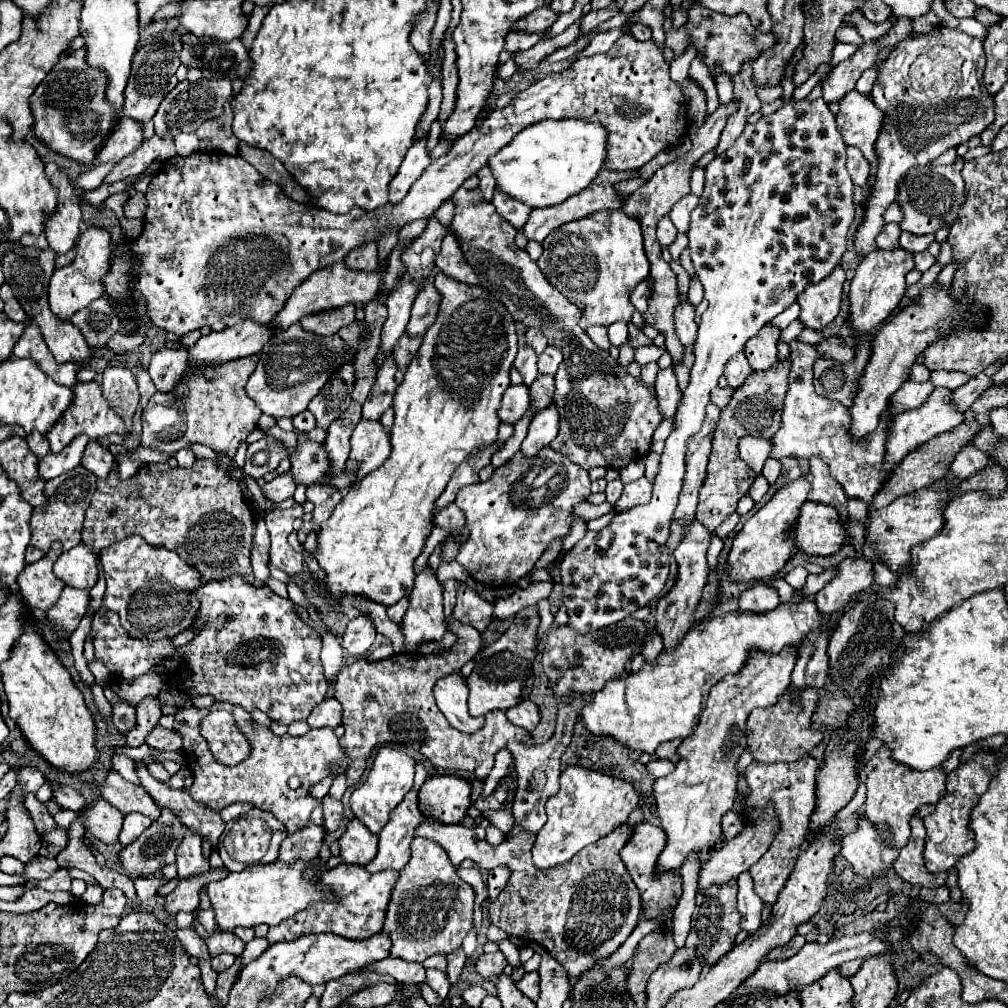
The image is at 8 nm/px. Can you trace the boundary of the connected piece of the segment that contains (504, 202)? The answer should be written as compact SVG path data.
M505 193L493 195L493 205L497 207L497 213L507 219L511 225L525 225L531 209L527 205L521 205L521 201L513 201L513 197L505 197Z

